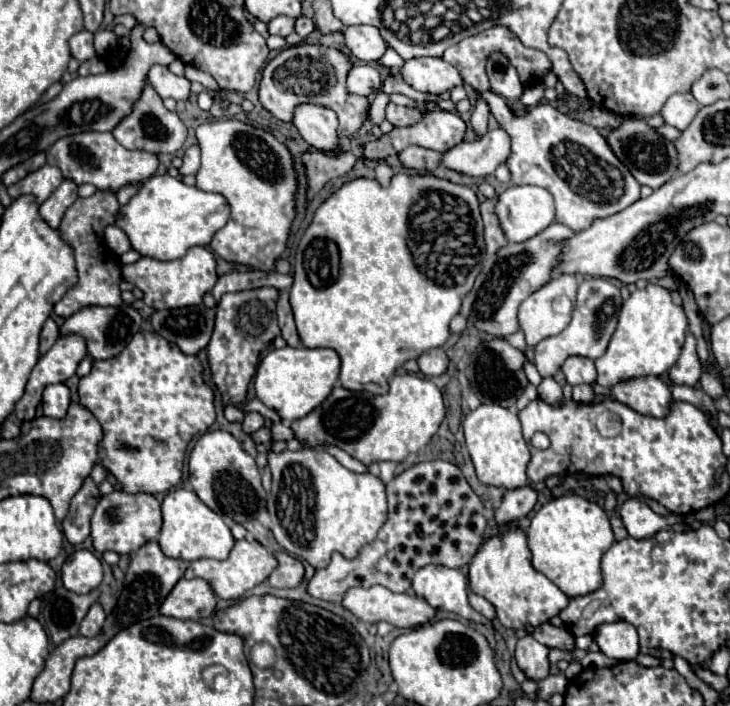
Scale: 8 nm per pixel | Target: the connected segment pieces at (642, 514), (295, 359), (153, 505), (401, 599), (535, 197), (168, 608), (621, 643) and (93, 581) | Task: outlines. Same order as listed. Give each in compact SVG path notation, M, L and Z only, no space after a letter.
M629 498L623 502L621 518L623 518L623 524L625 524L629 536L633 536L637 540L651 538L663 528L671 527L677 523L685 523L684 518L679 515L670 513L667 516L659 516L659 514L655 514L639 498Z
M285 346L281 350L271 350L263 356L263 360L257 366L255 374L255 394L257 398L273 408L283 422L293 422L303 416L307 416L327 394L331 394L337 378L339 378L339 366L341 360L335 354L335 350L329 348L291 348Z
M115 490L103 496L91 518L91 538L93 548L97 552L113 550L117 554L133 554L145 542L153 540L161 530L161 504L151 494L129 494L123 490Z
M371 586L371 588L349 588L341 600L341 606L347 608L353 616L357 616L359 620L363 620L365 624L377 624L381 620L387 620L389 624L397 626L397 628L415 628L421 626L425 622L429 622L435 616L435 610L419 596L411 596L411 594L397 594L391 592L385 586Z
M509 186L497 196L497 214L509 242L525 242L555 220L553 196L539 186Z
M181 578L163 600L159 612L177 620L203 620L215 612L215 604L217 598L203 578Z
M613 622L613 624L603 624L595 632L595 642L599 650L617 660L635 660L639 654L639 636L633 624L629 622Z
M77 550L65 564L61 572L63 584L75 594L87 594L95 590L103 580L103 566L89 550Z

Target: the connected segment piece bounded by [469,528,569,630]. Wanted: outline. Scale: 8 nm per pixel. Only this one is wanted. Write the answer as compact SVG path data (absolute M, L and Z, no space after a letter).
M509 528L505 534L483 542L469 564L469 586L475 594L489 600L497 610L497 620L513 630L519 630L525 624L541 626L557 616L569 602L569 598L547 576L531 566L527 536L521 528Z

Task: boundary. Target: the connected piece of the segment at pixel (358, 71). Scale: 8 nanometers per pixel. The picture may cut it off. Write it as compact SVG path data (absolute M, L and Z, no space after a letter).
M371 64L351 68L351 72L347 76L347 90L351 90L353 94L361 94L361 96L369 96L369 94L381 90L379 70Z

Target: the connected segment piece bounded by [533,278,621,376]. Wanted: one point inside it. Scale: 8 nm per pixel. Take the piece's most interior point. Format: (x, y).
(596, 312)

